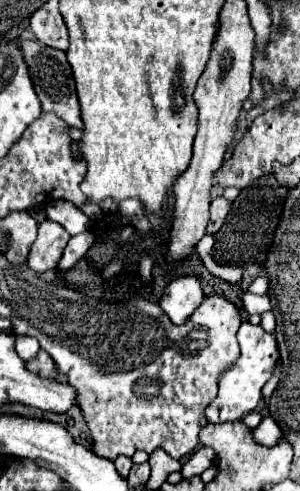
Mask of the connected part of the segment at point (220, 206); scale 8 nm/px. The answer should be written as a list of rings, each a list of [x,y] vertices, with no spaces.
[[[216,197],[216,199],[212,199],[212,203],[210,203],[208,235],[218,233],[218,229],[222,227],[222,223],[224,223],[224,219],[226,219],[228,211],[230,211],[230,207],[232,207],[232,203],[230,203],[228,199],[224,199],[224,197]]]

